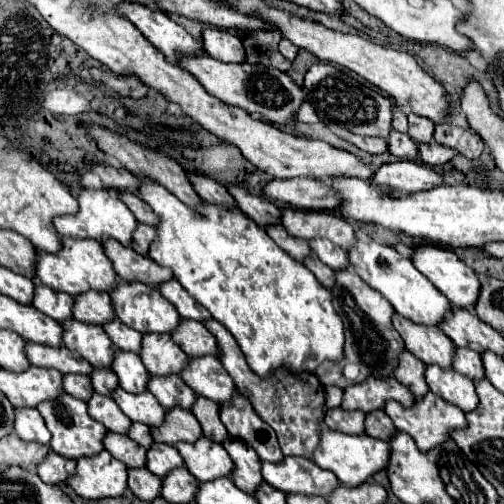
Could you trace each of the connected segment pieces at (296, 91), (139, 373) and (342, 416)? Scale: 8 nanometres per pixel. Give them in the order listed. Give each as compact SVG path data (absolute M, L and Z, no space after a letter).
M204 54L202 58L190 58L190 62L182 62L182 68L194 74L196 80L218 100L230 106L238 106L246 110L248 114L256 114L280 126L288 126L292 120L296 120L296 112L304 104L304 98L306 98L302 88L294 84L294 80L286 72L280 72L276 68L268 68L262 64L254 64L254 66L248 62L224 64Z
M116 350L112 370L120 380L120 388L124 388L126 392L142 394L148 390L150 374L138 354L122 354L120 350Z
M332 408L324 422L330 430L338 430L338 432L344 432L344 434L364 434L364 420L366 420L366 414L354 410L354 412L348 412L348 410L342 410L342 408Z

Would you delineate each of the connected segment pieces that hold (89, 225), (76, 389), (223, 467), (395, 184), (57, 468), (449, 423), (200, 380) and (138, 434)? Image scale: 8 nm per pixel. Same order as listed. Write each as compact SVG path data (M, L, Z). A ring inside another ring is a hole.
M84 188L78 194L78 204L80 204L78 214L54 218L54 228L58 230L60 236L64 236L64 238L94 238L94 240L102 240L104 236L108 236L108 238L118 240L124 246L130 246L132 234L138 226L138 220L134 218L130 208L124 202L120 202L118 194L102 190L102 188L98 188L98 190Z
M66 374L64 376L64 386L66 386L66 394L70 394L78 400L84 400L84 402L88 402L94 394L90 378L86 378L82 374Z
M200 438L196 444L180 442L176 448L182 454L186 468L198 482L232 476L234 462L230 460L222 444L214 444L208 438Z
M396 160L390 164L382 164L376 168L370 182L380 186L390 186L400 192L418 192L430 190L430 186L442 184L440 174L426 164L418 164L412 160Z
M50 452L50 458L46 458L46 462L42 462L42 466L38 466L38 476L42 478L42 482L46 484L64 484L70 476L74 476L76 472L76 462L70 462L68 458L62 458L54 452Z
M426 394L424 398L416 400L416 406L414 408L404 408L400 402L388 402L384 412L392 418L394 426L400 430L400 432L408 432L418 448L422 452L428 452L432 450L434 446L440 446L448 440L452 440L452 432L454 430L464 430L466 428L466 414L462 410L458 410L458 406L450 406L448 402L442 402L442 398L434 398L434 394Z
M202 356L190 360L190 366L182 370L180 378L198 396L204 396L216 404L232 402L236 394L236 384L216 356Z
M132 424L130 438L132 438L134 442L138 442L140 446L144 446L146 450L154 444L154 440L152 440L152 436L150 436L150 428L148 428L148 426L142 426L142 424Z

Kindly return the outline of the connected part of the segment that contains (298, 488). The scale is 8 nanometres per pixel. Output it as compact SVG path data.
M284 458L280 464L262 462L262 476L272 488L284 494L302 494L302 496L328 496L340 484L336 474L332 474L330 470L322 470L320 466L316 466L306 458Z

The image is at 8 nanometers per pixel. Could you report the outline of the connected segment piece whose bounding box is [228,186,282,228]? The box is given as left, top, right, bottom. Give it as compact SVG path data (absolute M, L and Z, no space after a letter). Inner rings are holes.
M230 186L228 188L230 194L234 196L234 200L238 202L238 208L248 216L252 218L258 226L274 226L274 224L280 224L280 218L282 218L282 212L280 208L274 204L274 202L266 202L264 198L260 196L252 196L248 194L244 188L240 186Z

